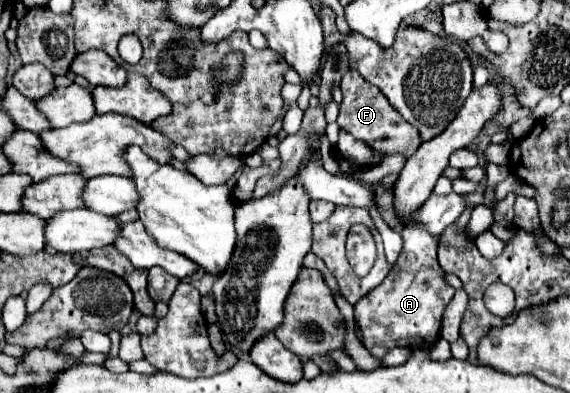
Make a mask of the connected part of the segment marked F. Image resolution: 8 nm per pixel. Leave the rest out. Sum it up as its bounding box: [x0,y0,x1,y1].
[336,70,422,158]

